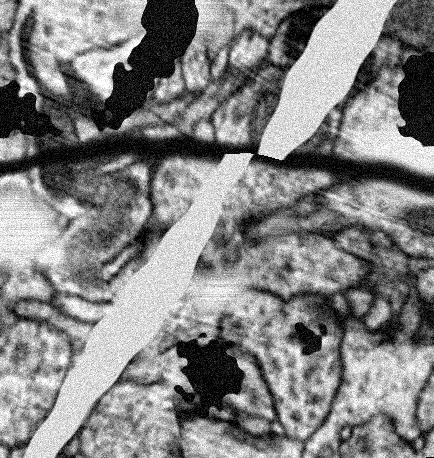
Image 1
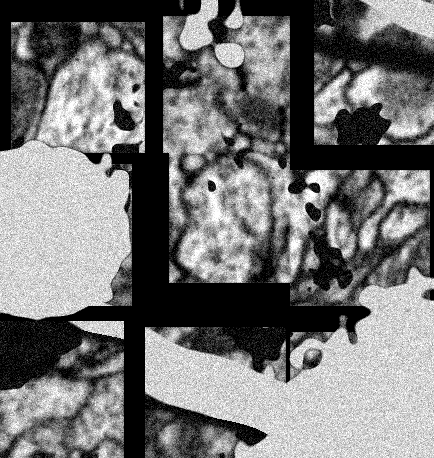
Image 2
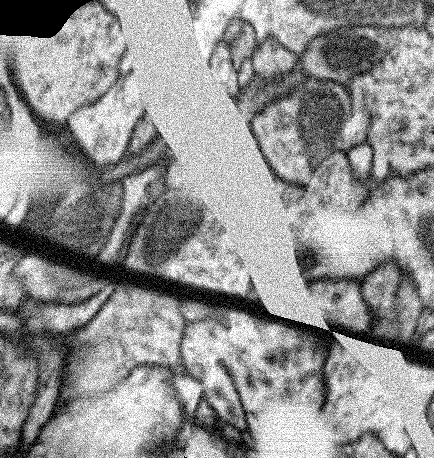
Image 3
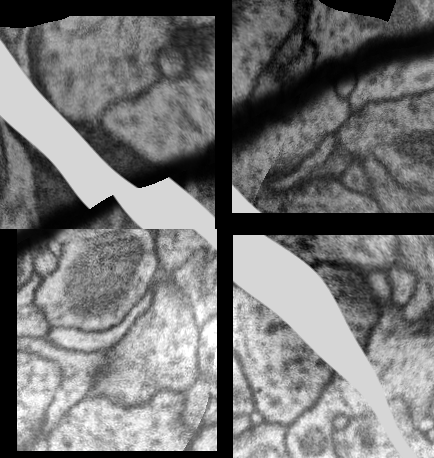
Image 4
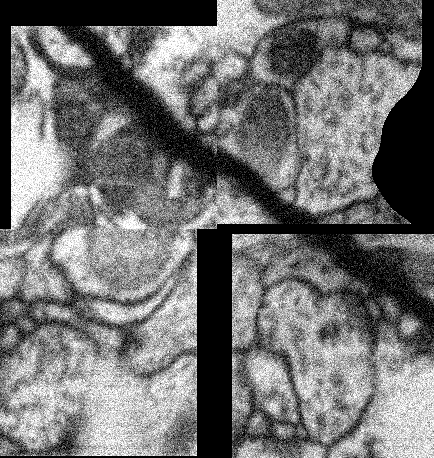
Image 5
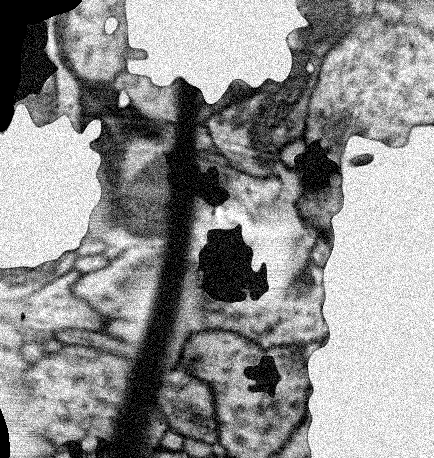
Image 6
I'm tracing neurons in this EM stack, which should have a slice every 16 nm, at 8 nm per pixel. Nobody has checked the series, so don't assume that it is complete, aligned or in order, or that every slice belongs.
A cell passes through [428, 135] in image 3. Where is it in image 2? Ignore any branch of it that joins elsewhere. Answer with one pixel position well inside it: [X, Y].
[106, 117]

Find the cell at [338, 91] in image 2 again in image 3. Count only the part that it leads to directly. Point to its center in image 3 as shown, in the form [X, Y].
[0, 291]

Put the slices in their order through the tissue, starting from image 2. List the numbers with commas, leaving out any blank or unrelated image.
2, 6, 4, 1, 5, 3

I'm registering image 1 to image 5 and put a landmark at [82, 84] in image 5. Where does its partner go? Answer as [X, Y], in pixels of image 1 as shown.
[67, 117]

